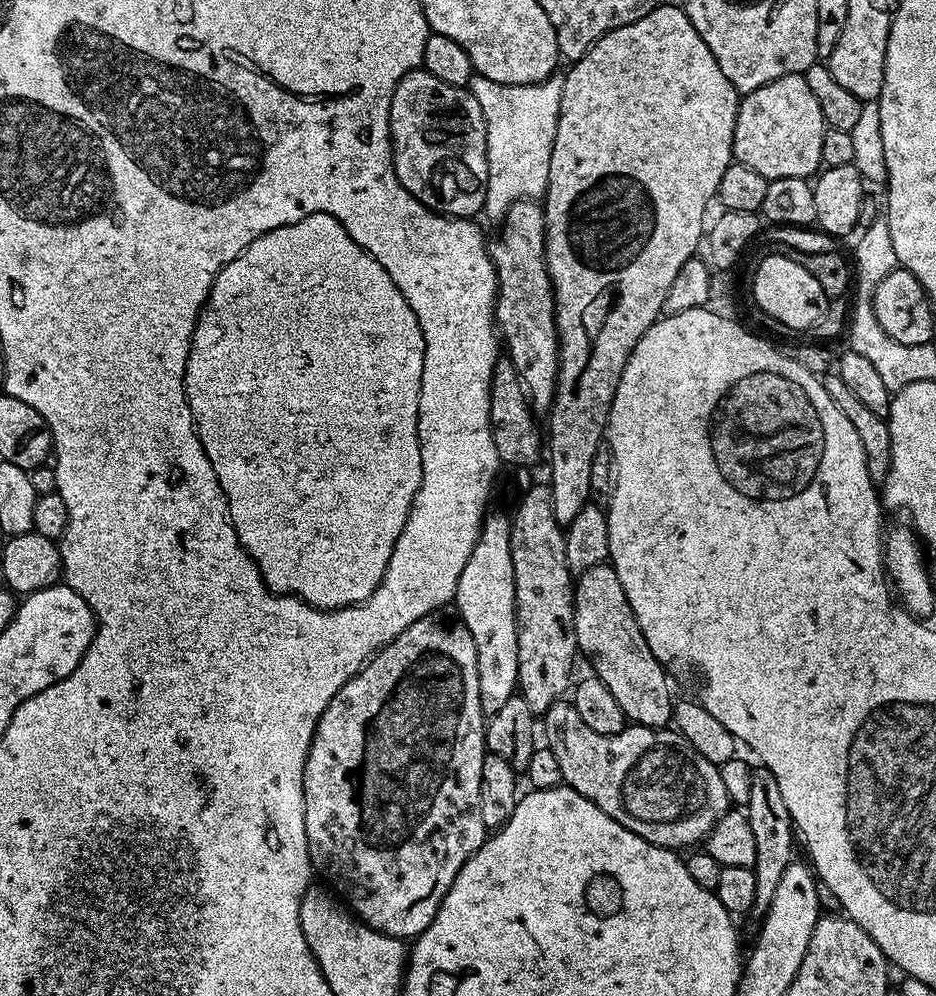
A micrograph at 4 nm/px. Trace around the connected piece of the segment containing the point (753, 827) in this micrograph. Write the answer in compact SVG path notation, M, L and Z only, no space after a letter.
M763 766L757 767L752 773L750 782L750 802L746 806L746 815L750 822L750 830L754 833L754 883L758 886L756 895L755 911L763 914L770 906L770 898L774 898L774 893L778 887L778 882L782 874L786 871L786 866L794 863L792 856L792 836L794 840L794 825L790 818L790 810L786 810L786 801L782 799L782 789L778 787L778 778L770 774L770 770Z

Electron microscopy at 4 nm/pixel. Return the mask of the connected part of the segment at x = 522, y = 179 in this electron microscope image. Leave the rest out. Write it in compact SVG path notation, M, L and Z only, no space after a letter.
M474 74L468 85L469 92L478 99L487 126L487 197L483 211L488 217L501 221L514 201L539 199L548 186L550 154L553 153L561 110L561 90L564 79L554 74L538 84L502 84L485 76Z

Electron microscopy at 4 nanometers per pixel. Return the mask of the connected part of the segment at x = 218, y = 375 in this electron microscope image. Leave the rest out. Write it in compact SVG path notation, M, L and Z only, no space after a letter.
M325 212L310 214L298 222L290 222L286 226L278 226L278 230L270 230L266 234L262 234L262 238L250 242L250 246L246 246L246 250L242 250L242 254L238 254L238 258L234 258L234 262L227 264L214 278L214 286L210 290L208 300L204 303L204 308L200 311L200 316L196 320L196 329L192 335L192 349L188 351L188 361L184 371L184 393L188 399L192 420L196 424L196 433L206 450L206 458L210 458L210 466L214 466L214 474L218 474L218 482L224 491L224 497L228 503L228 513L240 539L240 545L248 551L250 558L258 566L264 579L264 585L269 592L282 596L298 596L310 606L327 610L365 604L370 598L370 594L374 594L374 590L378 590L378 582L382 582L382 578L386 574L390 554L394 554L398 534L402 534L402 526L406 526L410 506L414 502L414 498L418 494L418 486L422 482L422 454L418 438L418 398L422 386L423 365L422 326L418 326L418 318L414 314L414 310L410 310L402 290L398 290L398 286L394 286L394 278L390 278L390 274L386 274L382 262L378 262L366 250L362 250L362 246L358 246L358 242L354 242L354 238L350 238L350 234L342 226L342 222L338 222L338 218L334 218L330 214Z

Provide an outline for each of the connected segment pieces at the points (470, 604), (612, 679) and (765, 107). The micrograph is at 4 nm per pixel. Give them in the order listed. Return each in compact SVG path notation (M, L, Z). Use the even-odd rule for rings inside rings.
M485 515L470 562L458 578L455 611L463 620L478 654L478 698L485 717L498 714L509 698L518 692L518 634L514 598L514 562L510 558L509 517Z
M611 563L590 566L581 576L574 580L574 630L576 631L577 649L592 663L591 671L604 683L606 690L614 694L618 706L622 706L625 717L633 725L641 728L663 728L671 721L674 695L668 689L670 677L654 658L650 646L646 646L646 638L638 626L638 618L634 618L634 610L626 598L626 590L622 590L622 582L618 582L618 574Z
M804 75L783 76L758 90L747 93L741 99L738 118L734 122L733 161L742 166L750 166L750 170L762 174L768 181L778 178L808 180L815 177L822 168L822 138L825 127L822 109L814 99L810 86L806 86Z

